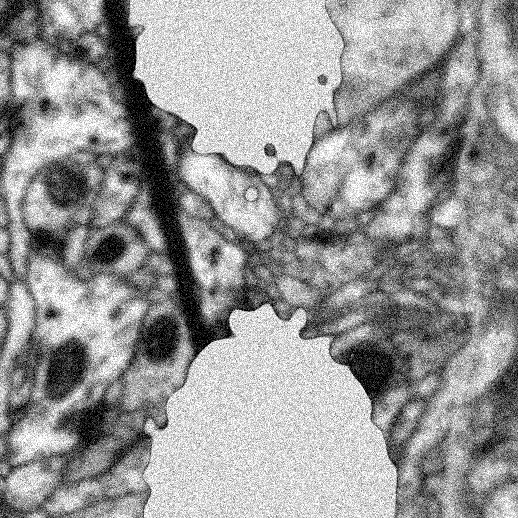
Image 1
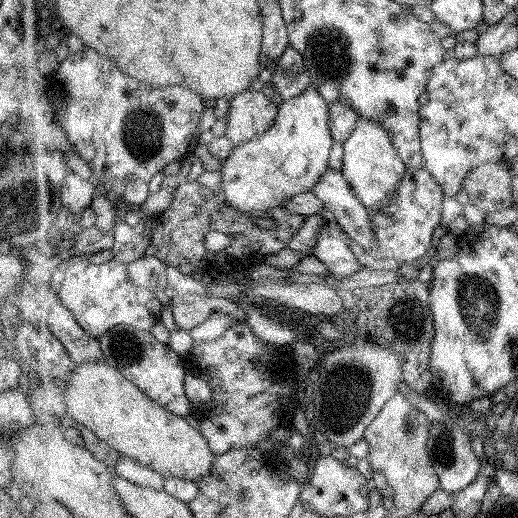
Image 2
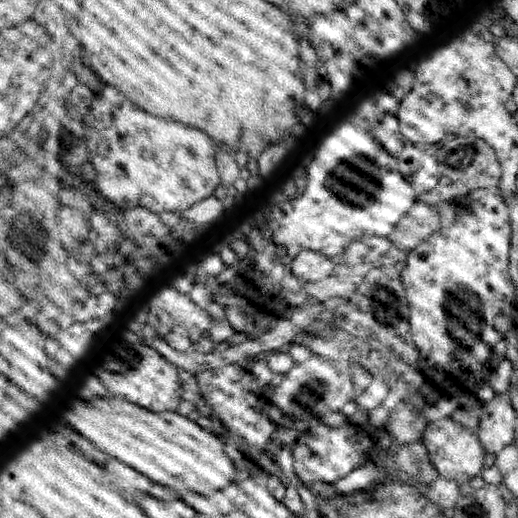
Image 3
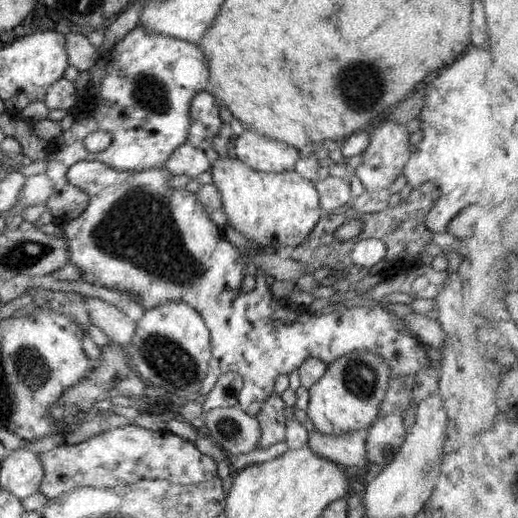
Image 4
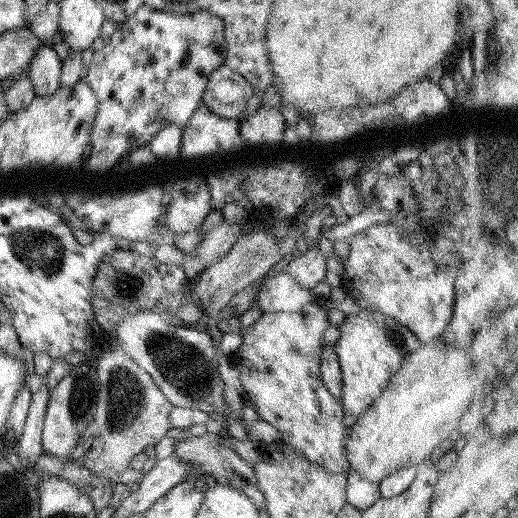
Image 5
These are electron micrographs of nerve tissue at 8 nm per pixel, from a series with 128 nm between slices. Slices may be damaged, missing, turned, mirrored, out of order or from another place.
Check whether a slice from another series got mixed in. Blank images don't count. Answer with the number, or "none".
none

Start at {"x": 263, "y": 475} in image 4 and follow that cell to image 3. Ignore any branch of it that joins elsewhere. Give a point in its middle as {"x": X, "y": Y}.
{"x": 171, "y": 448}

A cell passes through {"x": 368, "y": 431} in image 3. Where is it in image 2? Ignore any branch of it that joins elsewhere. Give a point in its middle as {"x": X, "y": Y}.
{"x": 335, "y": 489}

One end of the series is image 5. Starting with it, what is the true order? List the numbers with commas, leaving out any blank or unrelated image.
5, 2, 3, 1, 4

